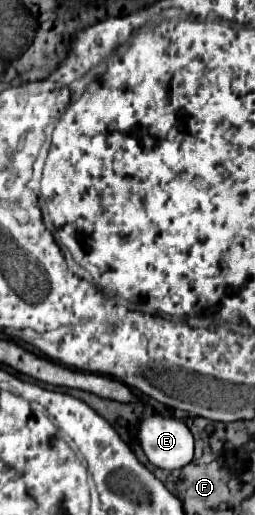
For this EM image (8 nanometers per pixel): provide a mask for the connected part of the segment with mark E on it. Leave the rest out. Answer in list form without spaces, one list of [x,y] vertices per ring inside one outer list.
[[[163,415],[145,417],[139,427],[139,443],[155,467],[175,471],[193,461],[193,435],[179,419]]]

